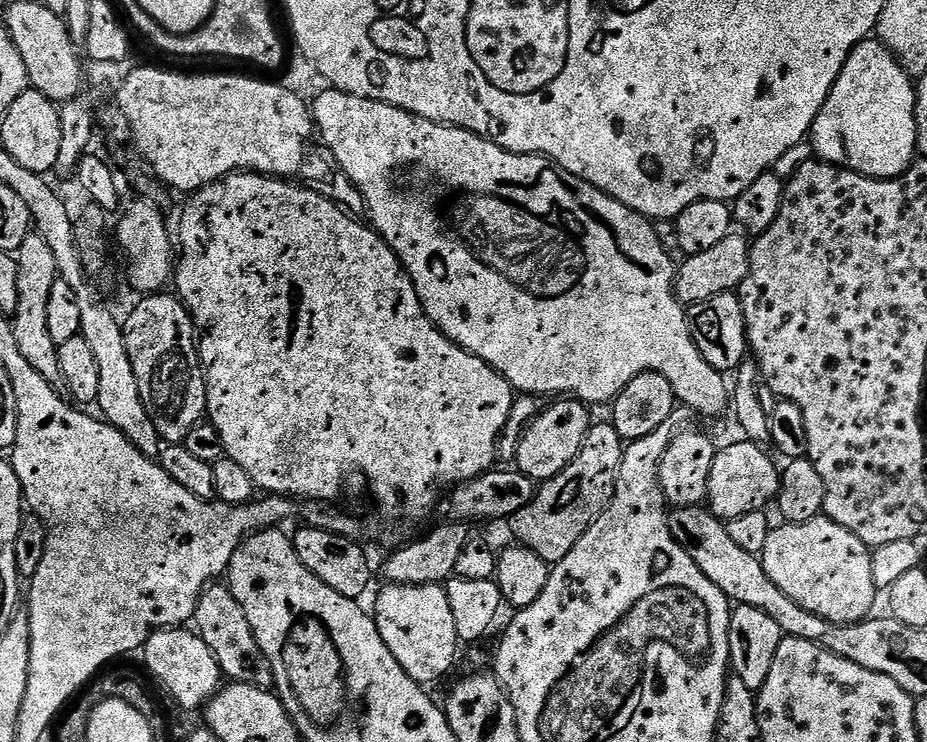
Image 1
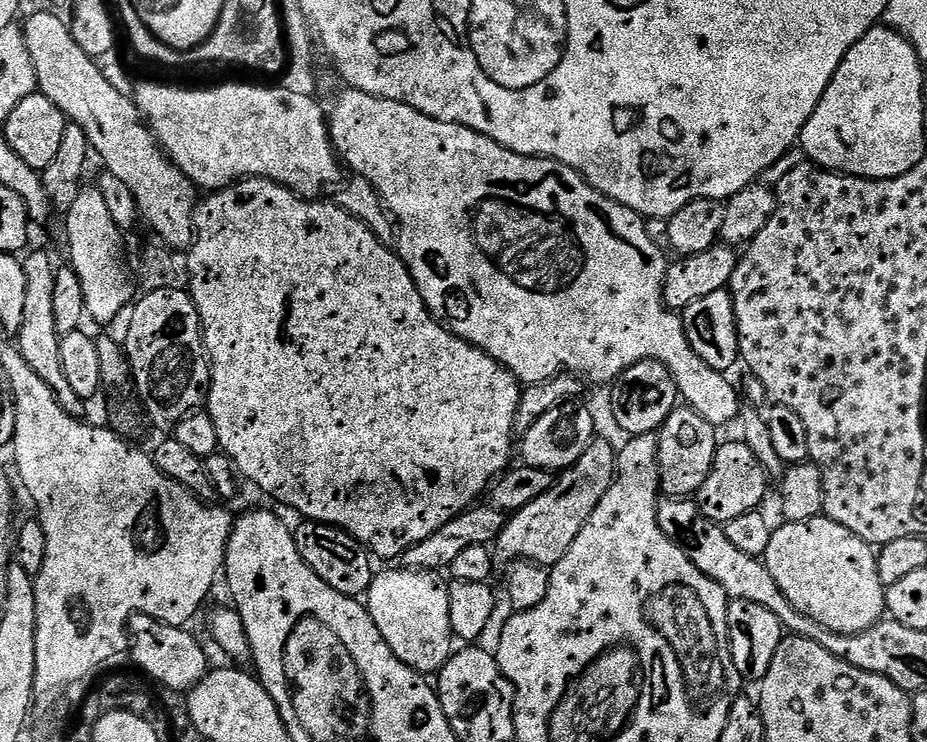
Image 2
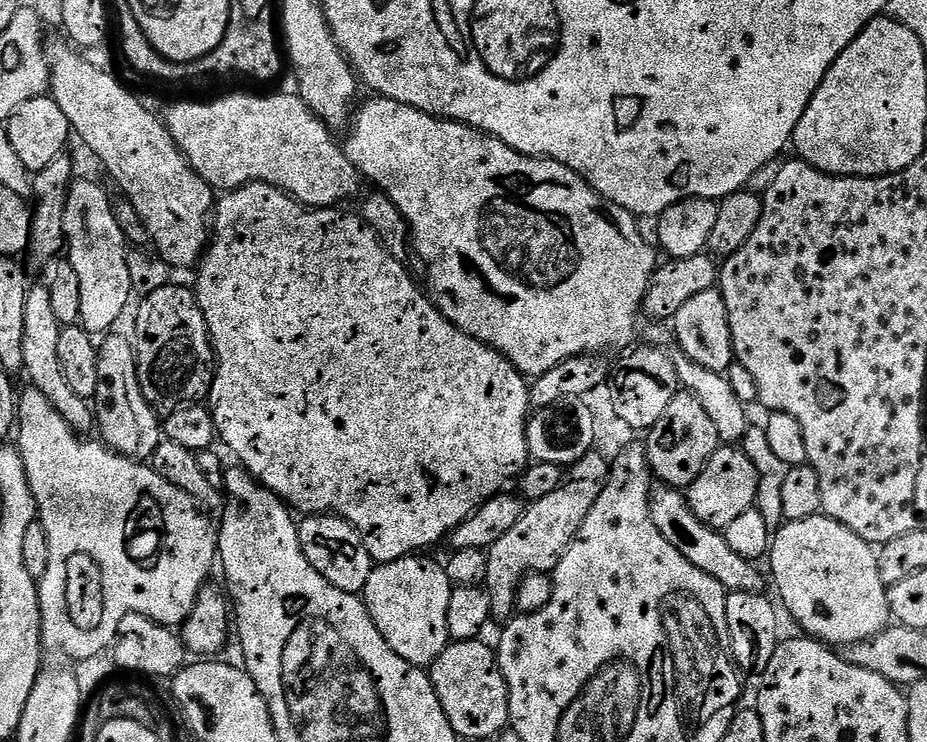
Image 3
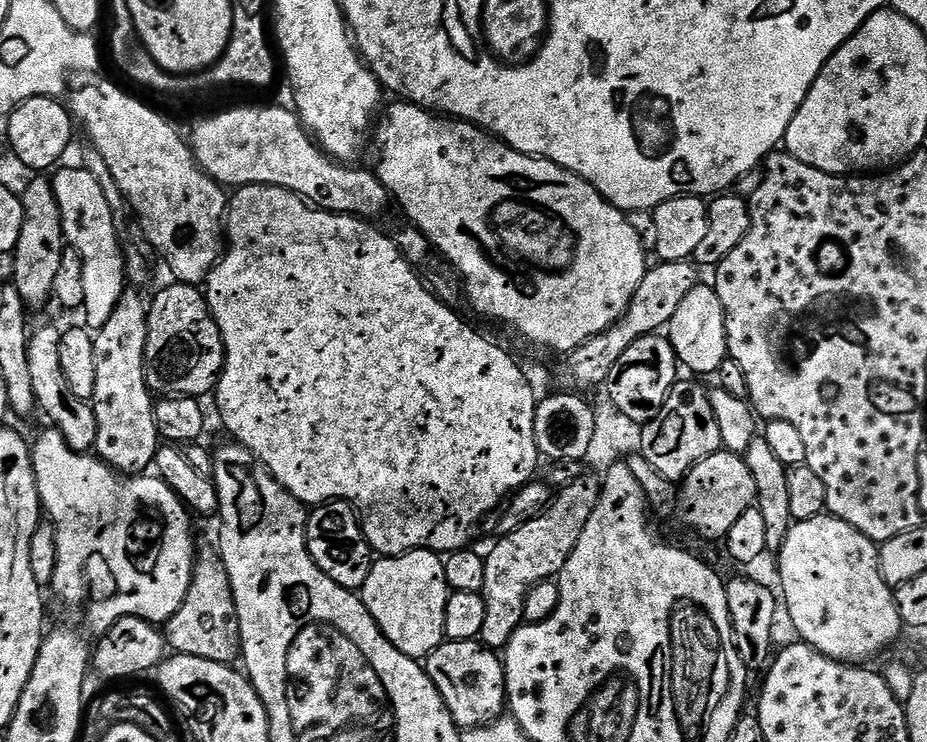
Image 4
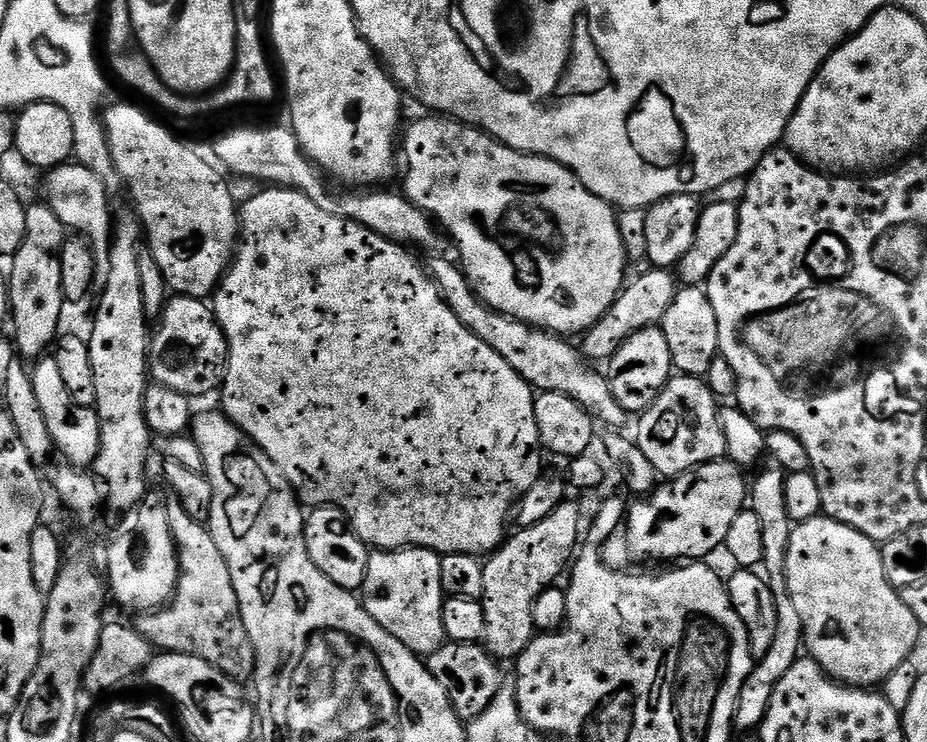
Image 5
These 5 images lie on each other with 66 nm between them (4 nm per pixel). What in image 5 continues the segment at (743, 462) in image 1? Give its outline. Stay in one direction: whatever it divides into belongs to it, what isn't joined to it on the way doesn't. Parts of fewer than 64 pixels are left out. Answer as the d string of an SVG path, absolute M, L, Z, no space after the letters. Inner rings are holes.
M715 460L709 464L700 464L679 476L673 476L661 483L647 498L640 498L636 505L626 512L626 532L628 528L628 548L644 560L649 556L652 560L672 560L668 562L700 562L717 547L723 545L726 534L730 534L730 526L738 514L745 511L750 500L750 484L746 479L745 469L739 468L731 460Z

